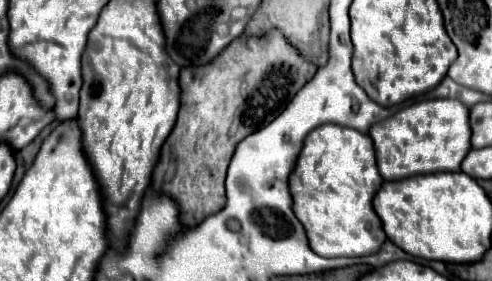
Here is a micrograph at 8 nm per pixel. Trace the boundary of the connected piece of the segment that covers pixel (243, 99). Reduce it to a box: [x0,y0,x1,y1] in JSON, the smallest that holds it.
[152,30,316,226]

